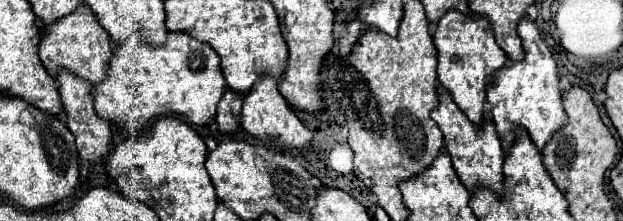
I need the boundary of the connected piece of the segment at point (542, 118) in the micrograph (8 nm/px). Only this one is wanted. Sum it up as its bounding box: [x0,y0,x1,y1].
[487,16,567,154]

